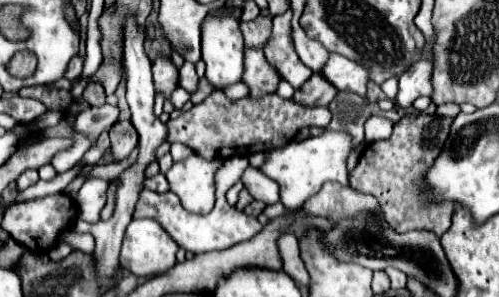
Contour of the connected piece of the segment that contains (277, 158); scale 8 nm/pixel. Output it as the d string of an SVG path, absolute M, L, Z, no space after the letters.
M325 131L319 137L309 137L301 143L291 141L283 147L277 147L273 151L265 153L265 163L259 167L267 177L279 183L281 187L281 203L291 209L291 207L301 207L303 201L307 201L319 187L327 181L337 181L337 183L349 183L347 175L347 155L351 151L351 135L349 133L337 133L337 131Z

